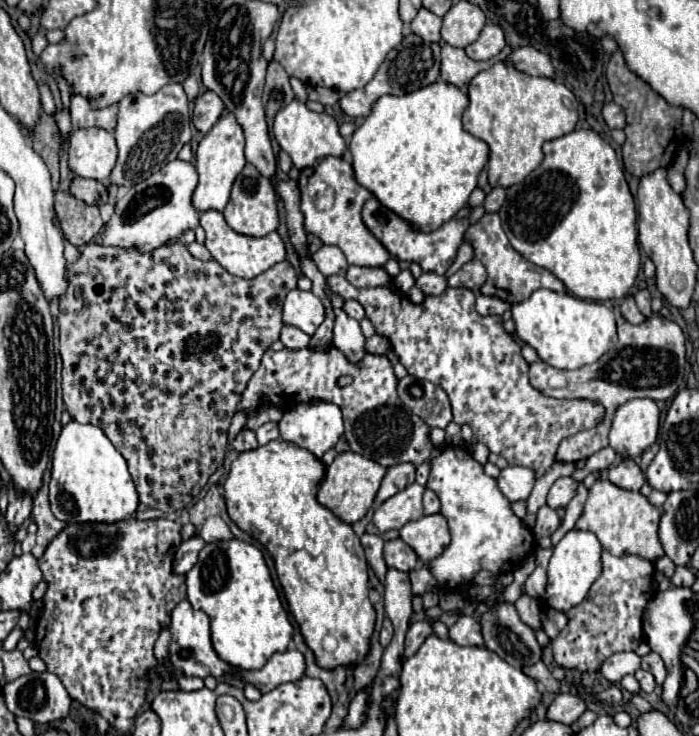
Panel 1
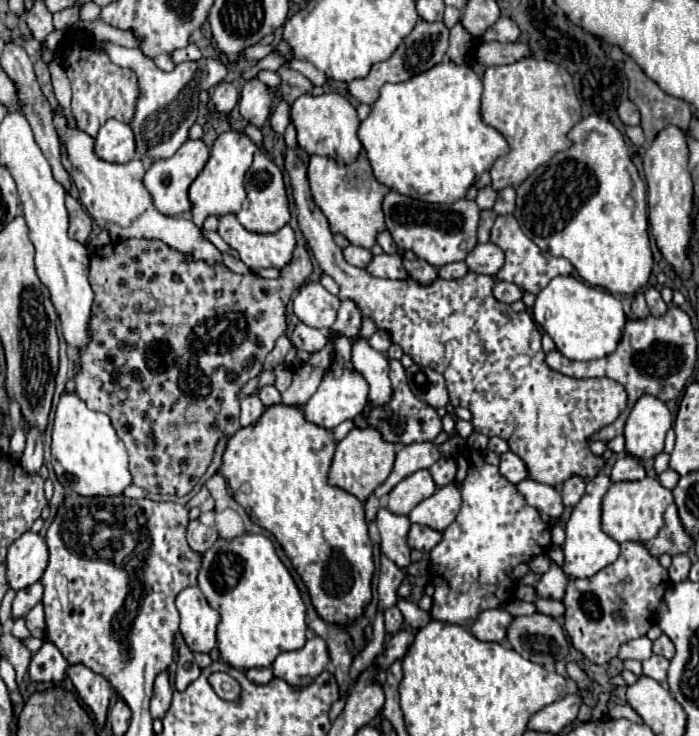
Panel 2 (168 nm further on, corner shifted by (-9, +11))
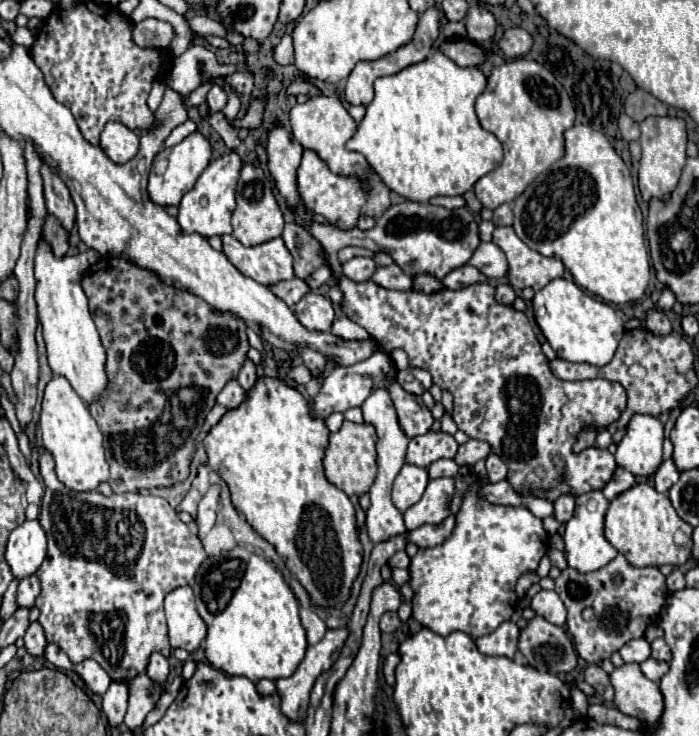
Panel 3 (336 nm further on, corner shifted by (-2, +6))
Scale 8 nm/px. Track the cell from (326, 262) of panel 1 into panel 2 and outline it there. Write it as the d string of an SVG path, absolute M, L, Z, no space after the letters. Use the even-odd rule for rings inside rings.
M348 246L344 248L344 258L348 264L358 266L358 268L366 268L372 260L372 252L368 248L360 248L360 246Z

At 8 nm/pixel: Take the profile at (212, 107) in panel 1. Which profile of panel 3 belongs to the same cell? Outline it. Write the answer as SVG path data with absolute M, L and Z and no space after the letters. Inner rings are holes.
M213 85L209 95L207 95L207 105L211 111L223 111L223 107L227 105L227 93L223 87Z

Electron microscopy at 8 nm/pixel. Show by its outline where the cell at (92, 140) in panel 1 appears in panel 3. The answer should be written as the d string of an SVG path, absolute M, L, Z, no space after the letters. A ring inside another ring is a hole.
M107 123L101 133L99 147L113 163L127 163L139 151L139 137L123 123Z

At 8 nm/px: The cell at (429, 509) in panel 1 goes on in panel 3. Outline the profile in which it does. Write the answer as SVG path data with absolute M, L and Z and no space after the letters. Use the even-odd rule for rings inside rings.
M439 459L435 461L429 469L427 469L431 479L439 479L439 477L455 477L459 473L459 467L453 459Z

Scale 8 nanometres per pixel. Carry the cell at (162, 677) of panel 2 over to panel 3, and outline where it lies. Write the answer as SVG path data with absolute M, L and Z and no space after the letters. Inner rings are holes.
M153 653L147 665L147 675L157 683L157 685L165 685L167 675L169 675L169 663L161 653Z

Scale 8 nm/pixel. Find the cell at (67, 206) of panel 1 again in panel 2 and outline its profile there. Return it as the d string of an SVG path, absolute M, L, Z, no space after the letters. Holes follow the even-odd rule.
M70 194L66 196L66 210L68 210L68 216L70 216L68 236L84 244L86 238L88 238L88 234L90 234L90 230L92 230L92 220L90 220L88 212Z

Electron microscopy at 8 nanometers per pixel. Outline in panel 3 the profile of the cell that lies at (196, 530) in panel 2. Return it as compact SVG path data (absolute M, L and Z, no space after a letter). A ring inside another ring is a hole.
M213 485L201 499L199 503L199 509L197 509L197 517L195 517L195 523L199 527L199 539L203 539L211 527L215 525L215 515L217 515L217 509L219 509L219 487Z

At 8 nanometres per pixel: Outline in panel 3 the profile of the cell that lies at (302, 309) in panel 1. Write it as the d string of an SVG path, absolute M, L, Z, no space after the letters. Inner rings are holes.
M307 293L307 297L295 305L295 315L309 331L329 331L335 319L331 301L319 293Z

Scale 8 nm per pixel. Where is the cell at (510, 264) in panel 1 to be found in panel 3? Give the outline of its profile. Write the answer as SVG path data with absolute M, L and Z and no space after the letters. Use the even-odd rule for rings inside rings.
M495 227L493 243L505 253L509 269L507 281L515 289L531 287L533 291L543 289L551 279L563 277L565 267L555 257L543 257L529 249L513 231L513 227Z

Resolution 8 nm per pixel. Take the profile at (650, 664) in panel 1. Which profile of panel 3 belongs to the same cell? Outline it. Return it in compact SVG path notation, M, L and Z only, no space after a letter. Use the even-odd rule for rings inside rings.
M655 639L651 643L651 657L657 659L657 661L665 661L665 663L671 661L671 649L665 643L665 639Z

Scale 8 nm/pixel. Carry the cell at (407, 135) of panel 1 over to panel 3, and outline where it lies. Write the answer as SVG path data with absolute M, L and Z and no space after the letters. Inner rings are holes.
M435 49L425 61L411 65L397 75L379 77L375 81L375 97L367 105L367 113L355 135L347 141L347 149L363 153L371 169L381 181L409 201L425 203L433 197L463 195L477 179L487 175L503 159L503 147L497 137L479 125L475 115L475 99L487 85L485 75L477 67L459 67Z

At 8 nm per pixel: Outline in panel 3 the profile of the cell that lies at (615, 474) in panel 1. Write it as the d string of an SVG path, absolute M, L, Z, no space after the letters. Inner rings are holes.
M617 467L615 473L613 473L613 477L611 477L611 481L605 485L603 495L611 501L613 497L617 497L619 493L627 491L627 489L633 487L633 485L635 485L635 475L629 473L629 471L623 469L623 467Z

